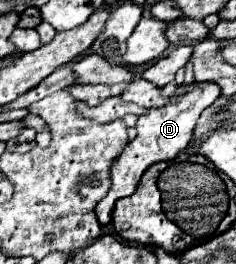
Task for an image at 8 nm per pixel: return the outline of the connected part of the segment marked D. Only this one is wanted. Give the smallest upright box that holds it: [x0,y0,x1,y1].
[96,83,220,225]

